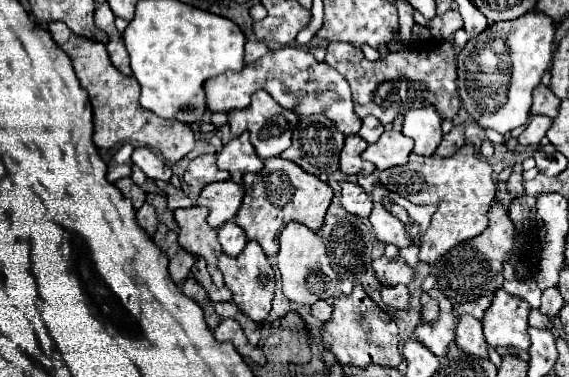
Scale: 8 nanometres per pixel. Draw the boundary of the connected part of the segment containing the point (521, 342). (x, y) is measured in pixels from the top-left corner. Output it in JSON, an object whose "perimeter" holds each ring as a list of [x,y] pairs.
{"perimeter":[[[499,289],[495,293],[495,299],[491,307],[485,311],[483,321],[483,333],[491,347],[517,347],[517,349],[529,349],[529,303],[507,293],[505,289]]]}

